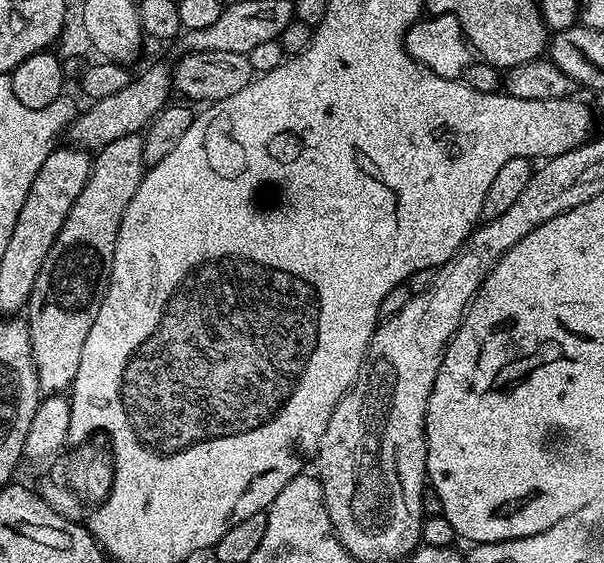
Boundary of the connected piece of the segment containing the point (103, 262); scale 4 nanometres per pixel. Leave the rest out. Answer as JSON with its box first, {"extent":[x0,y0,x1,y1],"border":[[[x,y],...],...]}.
{"extent":[26,134,144,395],"border":[[[131,134],[95,151],[86,188],[78,192],[74,208],[70,208],[62,228],[58,228],[58,236],[54,236],[54,244],[50,244],[50,252],[46,252],[46,260],[42,260],[42,272],[34,280],[34,292],[30,292],[26,307],[30,348],[41,395],[64,394],[78,376],[82,347],[86,336],[90,336],[90,328],[94,328],[98,308],[108,290],[118,228],[126,204],[134,200],[134,192],[138,192],[138,184],[144,178],[143,147],[143,137]]]}

